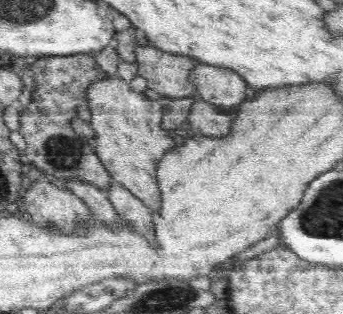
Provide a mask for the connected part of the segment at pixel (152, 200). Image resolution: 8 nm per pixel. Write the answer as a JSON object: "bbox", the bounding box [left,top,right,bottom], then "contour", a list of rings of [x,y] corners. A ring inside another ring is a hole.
{"bbox":[87,75,176,212],"contour":[[[118,75],[96,81],[87,91],[93,137],[90,142],[101,164],[108,169],[112,183],[125,186],[154,212],[161,209],[157,186],[157,164],[165,153],[176,148],[171,131],[162,125],[163,106],[157,100],[131,89]]]}

